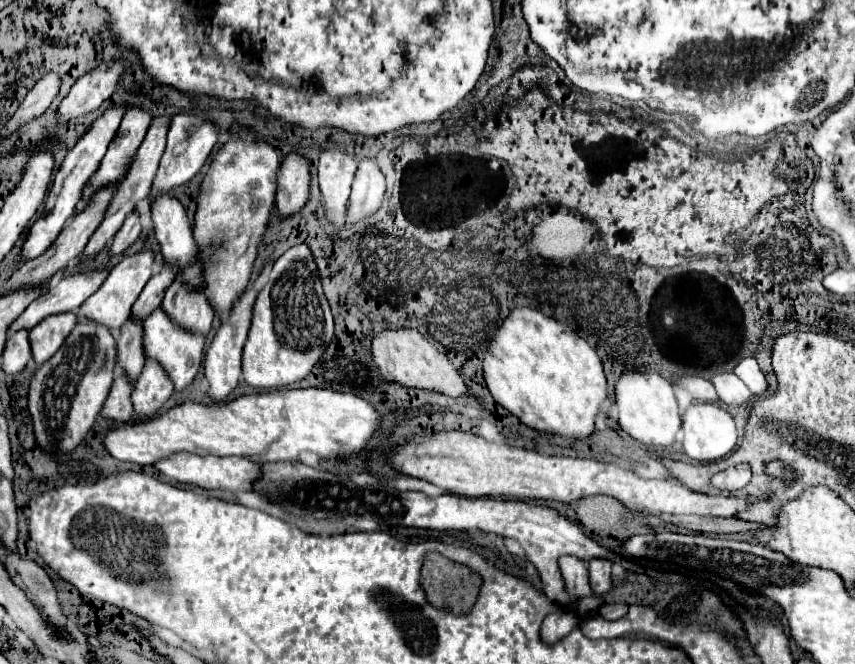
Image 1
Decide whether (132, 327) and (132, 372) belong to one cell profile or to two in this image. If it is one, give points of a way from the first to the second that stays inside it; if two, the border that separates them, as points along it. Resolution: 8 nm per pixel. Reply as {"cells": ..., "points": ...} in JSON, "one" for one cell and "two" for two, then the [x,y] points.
{"cells":"one","points":[[135,344]]}

